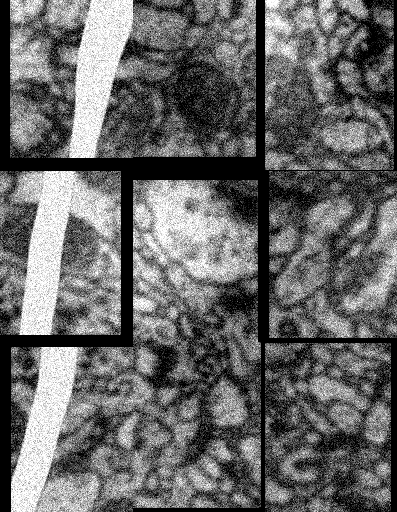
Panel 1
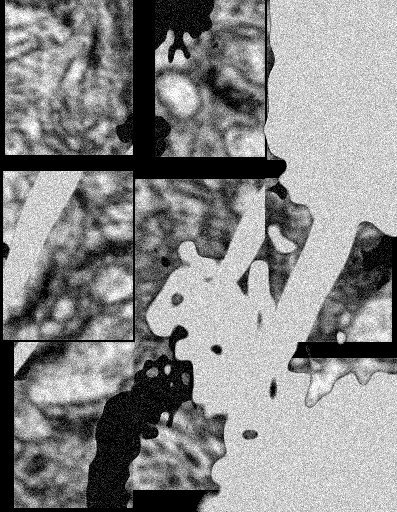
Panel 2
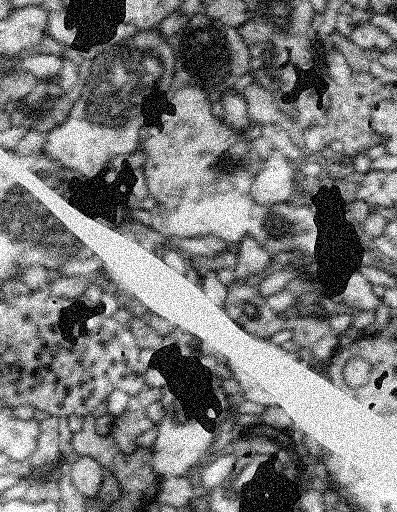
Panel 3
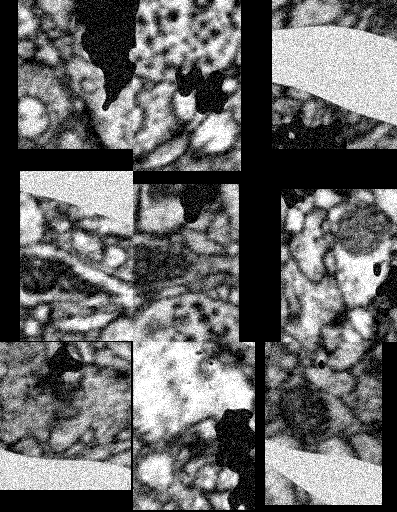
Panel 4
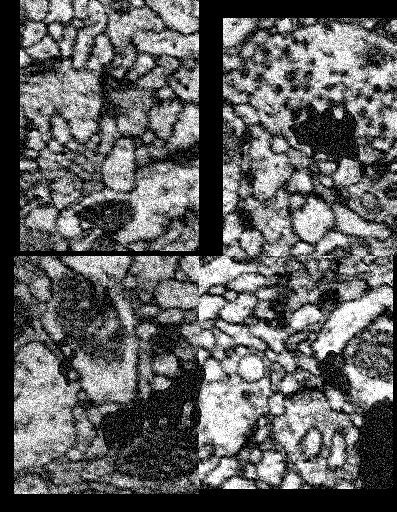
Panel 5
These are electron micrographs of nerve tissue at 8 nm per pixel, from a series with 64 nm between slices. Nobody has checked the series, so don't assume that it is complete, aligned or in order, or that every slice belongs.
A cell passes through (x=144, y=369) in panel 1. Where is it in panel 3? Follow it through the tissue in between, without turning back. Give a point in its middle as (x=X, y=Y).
(x=104, y=423)

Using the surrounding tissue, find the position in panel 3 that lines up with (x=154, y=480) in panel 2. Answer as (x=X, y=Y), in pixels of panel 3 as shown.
(x=96, y=368)

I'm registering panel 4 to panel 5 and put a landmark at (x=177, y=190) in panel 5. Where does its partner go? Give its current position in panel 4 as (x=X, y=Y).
(x=216, y=382)

